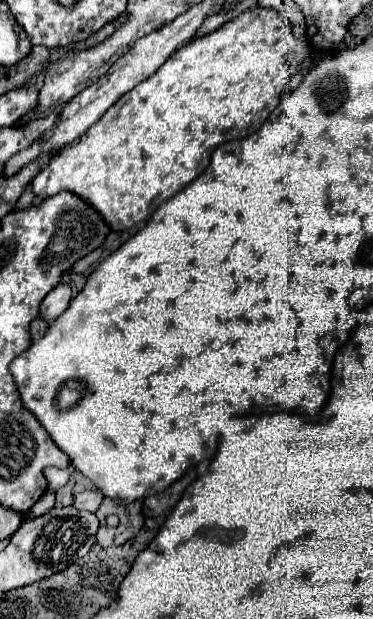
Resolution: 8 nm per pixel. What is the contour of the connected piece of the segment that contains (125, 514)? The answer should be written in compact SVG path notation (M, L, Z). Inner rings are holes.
M103 499L103 503L97 509L97 519L101 523L99 531L97 531L97 543L101 547L111 547L111 545L121 545L129 539L133 539L139 529L143 527L143 513L141 513L141 505L143 501L135 501L129 505L115 505L111 499ZM107 515L117 515L119 517L119 527L109 529L105 525L105 517Z

